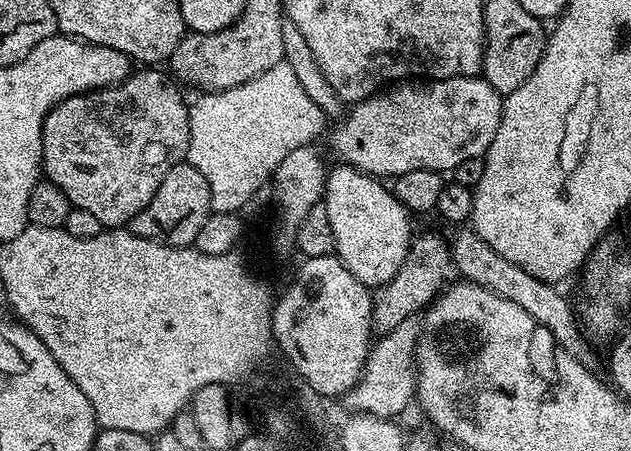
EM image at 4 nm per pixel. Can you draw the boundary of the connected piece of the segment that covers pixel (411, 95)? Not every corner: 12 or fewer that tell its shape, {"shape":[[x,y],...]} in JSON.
{"shape":[[484,77],[398,82],[348,108],[336,162],[374,177],[484,156]]}

